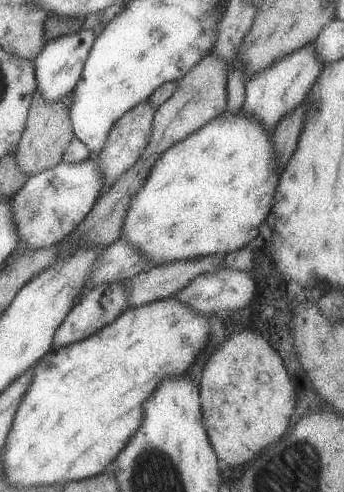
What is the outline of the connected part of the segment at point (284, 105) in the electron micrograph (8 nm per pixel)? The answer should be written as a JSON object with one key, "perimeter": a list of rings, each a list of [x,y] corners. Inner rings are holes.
{"perimeter":[[[315,42],[308,43],[304,48],[296,49],[290,54],[279,56],[278,60],[247,79],[243,111],[259,120],[267,131],[273,131],[287,113],[303,103],[325,65],[327,64],[316,50]]]}

